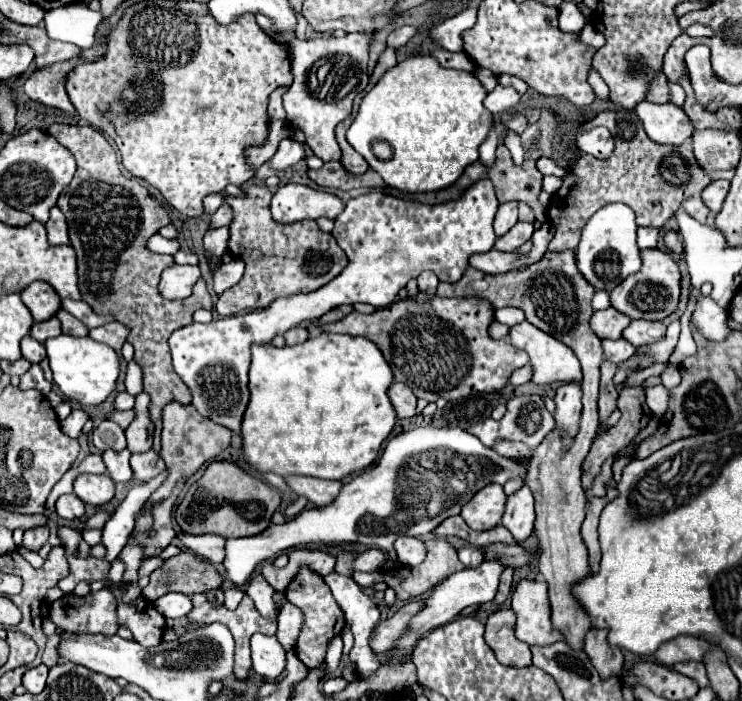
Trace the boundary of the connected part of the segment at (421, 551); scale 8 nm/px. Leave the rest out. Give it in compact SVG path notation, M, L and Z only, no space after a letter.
M399 536L395 542L395 550L397 550L399 562L405 566L419 566L427 554L423 540L411 538L411 536Z

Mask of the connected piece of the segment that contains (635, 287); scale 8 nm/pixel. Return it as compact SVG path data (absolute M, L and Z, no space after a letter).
M651 248L641 252L641 270L635 274L629 274L619 286L615 286L609 292L611 306L623 314L627 314L631 320L643 318L643 320L663 320L669 314L675 312L679 304L681 294L681 274L677 262L663 250Z

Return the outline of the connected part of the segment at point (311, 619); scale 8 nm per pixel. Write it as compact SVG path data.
M301 568L297 578L285 590L285 594L287 594L289 602L295 604L297 608L301 608L303 614L305 614L305 626L303 626L303 630L299 634L299 642L297 642L295 654L301 658L301 662L307 668L315 668L315 666L323 664L329 640L339 636L341 630L345 628L343 612L339 610L339 604L331 596L331 590L327 590L327 584L323 582L323 578L319 574L315 574L315 572L311 572L309 568Z

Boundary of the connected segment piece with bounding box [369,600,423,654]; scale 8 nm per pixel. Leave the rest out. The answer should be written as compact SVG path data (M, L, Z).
M417 600L409 602L403 608L399 608L395 612L395 616L379 622L369 640L371 650L377 654L385 654L387 650L391 650L391 646L395 644L395 638L399 638L399 634L403 634L403 628L411 620L411 616L415 616L417 610L421 610L421 606L423 606L423 602L417 602Z

